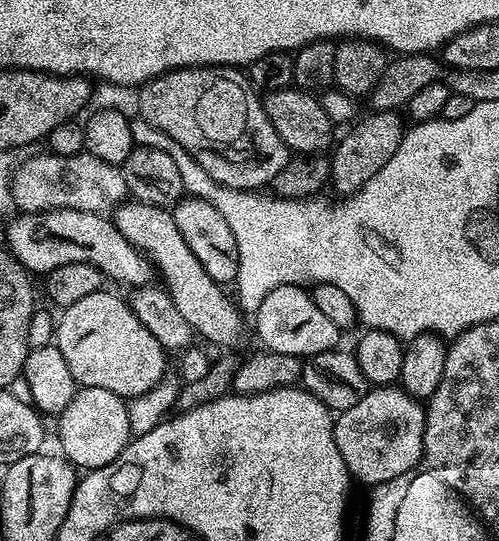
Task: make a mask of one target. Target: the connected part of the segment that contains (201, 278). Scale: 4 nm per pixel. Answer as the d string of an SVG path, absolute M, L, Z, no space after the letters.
M126 201L116 208L112 220L119 233L123 233L123 237L127 237L131 245L138 247L148 257L159 279L162 279L160 282L164 289L169 292L171 301L193 332L221 347L217 349L233 349L245 331L245 323L241 320L242 312L236 302L233 304L225 296L226 288L215 282L207 274L207 269L203 269L203 265L199 265L199 257L191 253L187 241L183 241L183 233L179 233L179 225L175 225L172 210Z

